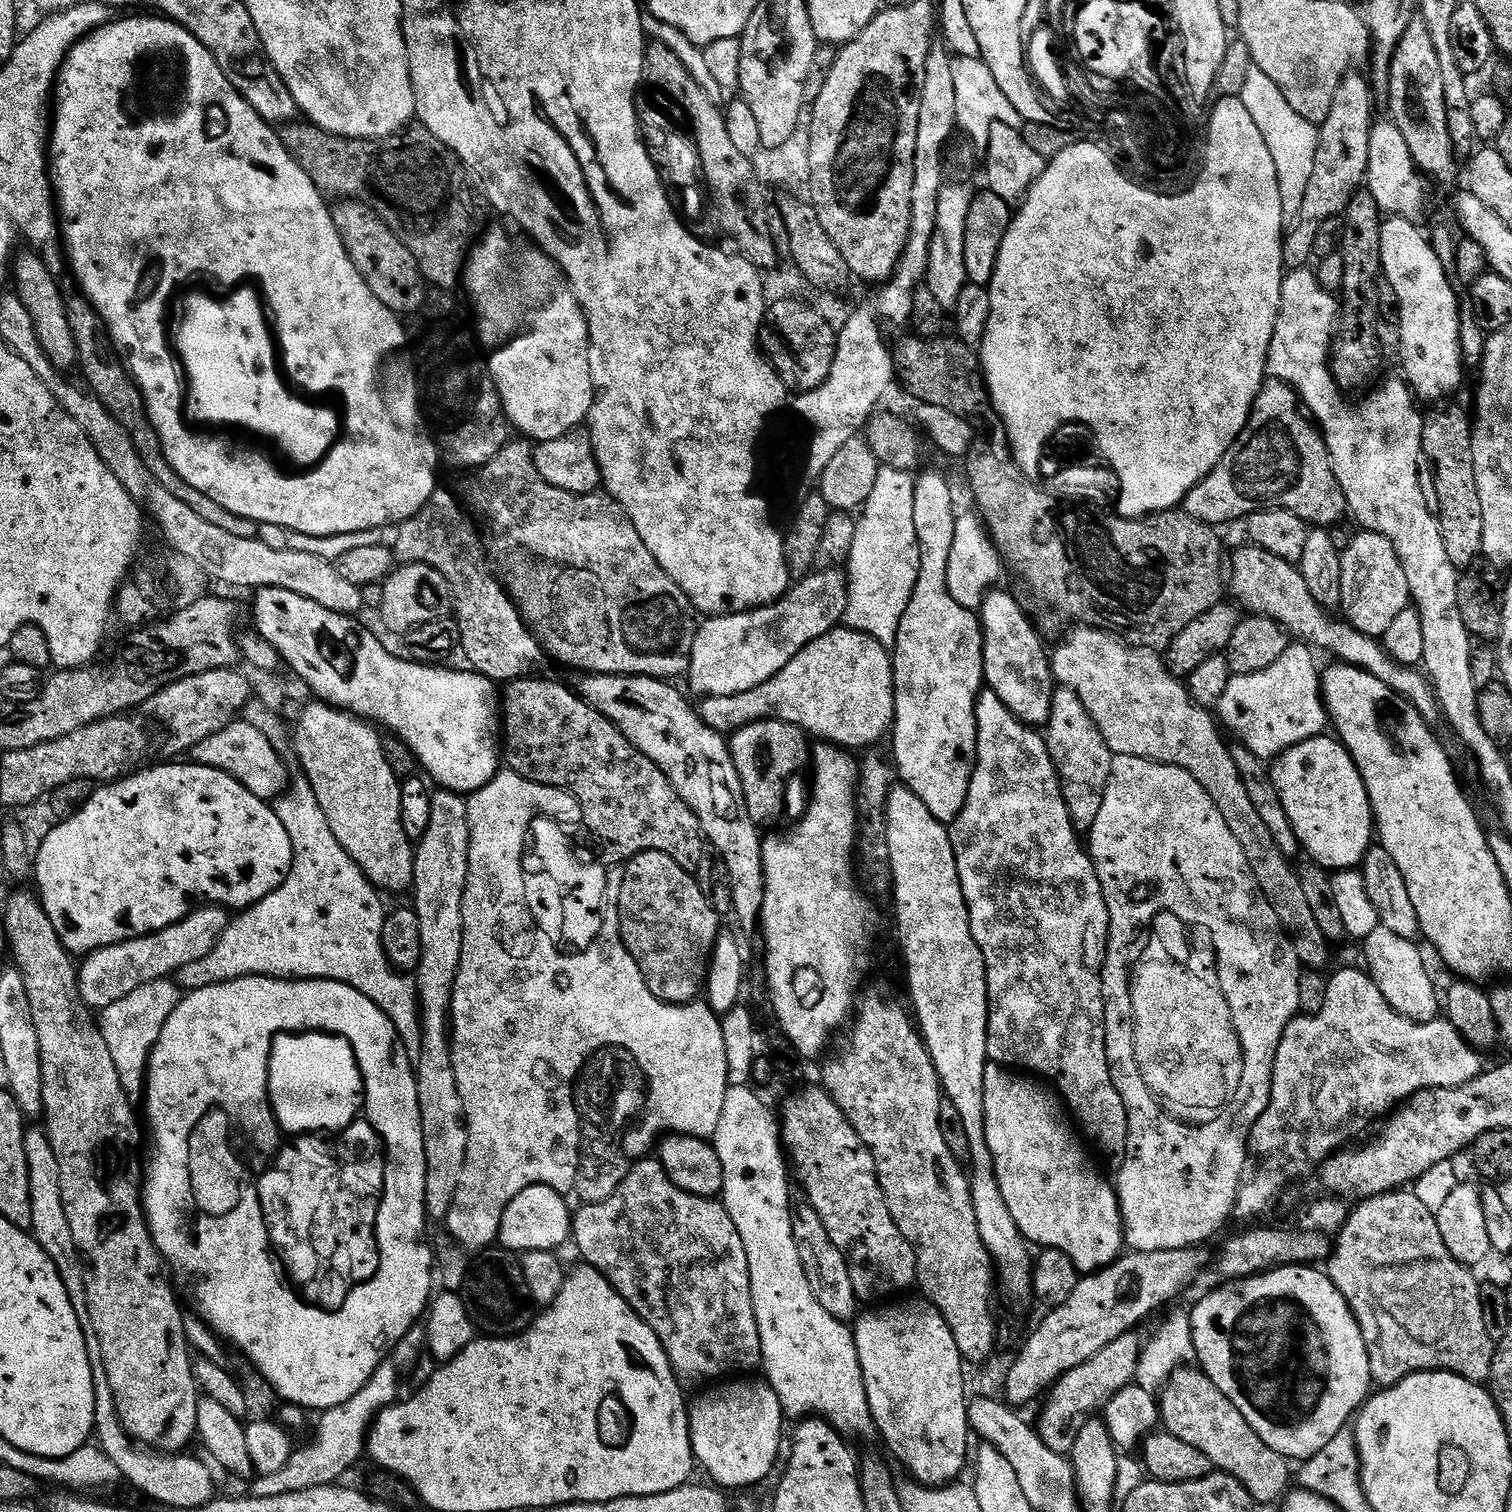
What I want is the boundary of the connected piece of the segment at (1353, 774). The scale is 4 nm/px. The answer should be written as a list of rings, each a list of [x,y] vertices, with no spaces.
[[[1315,736],[1276,757],[1270,768],[1274,790],[1282,798],[1282,810],[1286,810],[1286,818],[1290,818],[1290,826],[1294,826],[1294,834],[1309,861],[1327,870],[1359,869],[1374,843],[1372,803],[1354,758],[1339,739],[1329,736]]]

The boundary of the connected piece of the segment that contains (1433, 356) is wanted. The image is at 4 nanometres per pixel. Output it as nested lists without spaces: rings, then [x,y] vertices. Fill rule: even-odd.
[[[1388,216],[1384,220],[1382,226],[1382,266],[1384,267],[1383,275],[1386,280],[1393,287],[1394,294],[1396,295],[1396,307],[1400,311],[1400,320],[1398,323],[1398,330],[1400,330],[1400,364],[1404,367],[1403,377],[1410,388],[1415,392],[1415,395],[1419,397],[1421,401],[1432,400],[1431,402],[1444,402],[1452,396],[1460,388],[1460,383],[1464,380],[1464,371],[1466,371],[1466,365],[1464,362],[1464,355],[1460,349],[1460,321],[1462,319],[1462,311],[1460,312],[1460,304],[1456,301],[1456,292],[1452,289],[1452,284],[1448,281],[1450,278],[1449,269],[1442,266],[1442,262],[1438,258],[1436,251],[1432,249],[1432,241],[1427,235],[1423,236],[1420,233],[1421,225],[1414,220],[1407,220],[1401,216]]]

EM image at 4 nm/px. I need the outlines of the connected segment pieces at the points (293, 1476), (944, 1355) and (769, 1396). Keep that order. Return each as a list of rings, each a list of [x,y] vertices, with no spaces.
[[[385,1362],[374,1370],[370,1382],[358,1390],[352,1398],[346,1398],[333,1408],[323,1409],[319,1413],[320,1429],[316,1432],[316,1437],[312,1440],[309,1448],[297,1447],[288,1465],[282,1470],[274,1470],[274,1474],[266,1474],[259,1477],[255,1482],[255,1495],[258,1496],[278,1496],[280,1494],[294,1494],[298,1490],[310,1490],[314,1486],[326,1486],[337,1483],[356,1463],[360,1456],[366,1452],[366,1429],[371,1425],[375,1415],[381,1408],[388,1407],[389,1404],[397,1403],[398,1395],[396,1391],[400,1388],[401,1373],[394,1370],[391,1363]]]
[[[919,1303],[892,1304],[889,1308],[876,1306],[873,1312],[861,1311],[854,1320],[854,1335],[866,1398],[879,1439],[884,1439],[893,1458],[912,1475],[909,1477],[915,1483],[943,1486],[953,1483],[964,1463],[970,1460],[969,1401],[964,1390],[966,1364],[958,1350],[958,1342],[954,1342],[954,1334],[950,1334],[950,1326],[946,1326],[946,1318],[942,1318],[934,1305]]]
[[[736,1378],[731,1382],[720,1382],[701,1391],[696,1401],[691,1401],[688,1409],[688,1429],[692,1435],[692,1454],[697,1465],[700,1464],[712,1475],[711,1483],[721,1489],[748,1488],[760,1484],[772,1472],[776,1459],[780,1456],[780,1443],[786,1440],[783,1428],[786,1423],[784,1409],[780,1407],[778,1394],[767,1379]]]

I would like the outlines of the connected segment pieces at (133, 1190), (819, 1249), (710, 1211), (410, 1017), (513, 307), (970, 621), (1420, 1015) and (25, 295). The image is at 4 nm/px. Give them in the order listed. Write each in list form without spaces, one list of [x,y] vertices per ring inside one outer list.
[[[16,892],[8,900],[8,905],[4,908],[4,932],[8,935],[8,944],[12,947],[12,960],[11,963],[15,968],[22,974],[22,982],[26,982],[26,998],[30,998],[30,1014],[34,1018],[34,1030],[38,1030],[38,1050],[40,1051],[40,1057],[42,1058],[42,1088],[43,1088],[43,1102],[44,1102],[44,1114],[42,1117],[43,1127],[48,1133],[48,1141],[50,1146],[54,1150],[54,1158],[58,1160],[58,1174],[60,1175],[60,1185],[62,1186],[62,1202],[64,1203],[64,1209],[66,1210],[66,1222],[70,1222],[70,1234],[74,1234],[74,1242],[76,1243],[76,1251],[82,1257],[83,1263],[86,1265],[86,1271],[84,1274],[84,1289],[86,1290],[86,1299],[88,1300],[88,1309],[90,1310],[90,1322],[92,1323],[92,1329],[94,1334],[98,1338],[98,1346],[102,1350],[102,1362],[106,1366],[106,1378],[110,1382],[110,1390],[114,1394],[114,1406],[118,1410],[118,1418],[120,1419],[120,1424],[124,1427],[124,1431],[132,1437],[133,1440],[147,1446],[149,1449],[163,1452],[165,1454],[180,1454],[185,1451],[184,1448],[187,1446],[191,1440],[195,1441],[197,1439],[196,1434],[196,1422],[197,1422],[197,1406],[196,1402],[198,1399],[198,1385],[196,1383],[195,1374],[193,1372],[193,1361],[194,1356],[188,1353],[188,1332],[184,1329],[184,1316],[180,1313],[180,1308],[182,1309],[181,1301],[178,1299],[177,1293],[174,1291],[173,1285],[170,1283],[169,1277],[166,1275],[166,1265],[163,1260],[160,1259],[160,1251],[156,1248],[156,1243],[152,1240],[152,1231],[148,1228],[148,1217],[144,1215],[144,1205],[142,1203],[142,1164],[136,1161],[136,1151],[140,1148],[140,1132],[142,1136],[142,1124],[136,1121],[136,1112],[132,1109],[133,1101],[130,1099],[128,1092],[122,1086],[120,1081],[120,1075],[118,1070],[114,1066],[114,1058],[110,1058],[110,1046],[106,1046],[106,1038],[102,1038],[100,1033],[99,1023],[94,1019],[93,1013],[89,1011],[83,1000],[80,998],[80,984],[78,981],[78,968],[74,963],[72,965],[73,957],[64,949],[64,943],[62,938],[58,938],[58,930],[54,930],[54,922],[50,922],[50,918],[46,914],[44,905],[40,903],[39,899],[35,895],[32,896],[28,892]]]
[[[803,1191],[792,1192],[790,1222],[794,1232],[794,1246],[798,1246],[798,1258],[802,1262],[806,1282],[810,1282],[810,1290],[814,1290],[814,1298],[818,1298],[819,1304],[829,1314],[834,1314],[836,1320],[851,1321],[858,1312],[858,1297],[854,1294],[854,1282],[850,1282],[848,1264],[844,1261],[844,1255],[838,1250],[838,1246],[834,1246],[818,1210],[814,1210]]]
[[[637,1159],[629,1167],[626,1178],[622,1178],[622,1186],[618,1186],[618,1190],[614,1190],[614,1194],[610,1194],[610,1198],[606,1198],[602,1202],[584,1204],[580,1206],[580,1209],[578,1207],[575,1209],[571,1239],[576,1240],[581,1250],[581,1261],[589,1264],[591,1268],[597,1268],[612,1283],[617,1294],[638,1314],[638,1318],[642,1318],[642,1322],[646,1322],[646,1326],[650,1326],[650,1330],[654,1330],[654,1334],[658,1334],[668,1355],[668,1361],[672,1363],[672,1373],[676,1375],[676,1380],[681,1388],[700,1390],[713,1382],[720,1382],[725,1378],[735,1377],[737,1374],[755,1373],[752,1371],[755,1368],[757,1371],[762,1364],[762,1338],[758,1334],[758,1318],[754,1318],[754,1302],[750,1294],[750,1274],[746,1262],[746,1250],[742,1246],[738,1226],[734,1226],[734,1218],[730,1218],[730,1214],[719,1199],[690,1194],[686,1190],[674,1186],[674,1182],[670,1182],[670,1178],[664,1173],[659,1159],[648,1159]]]
[[[302,774],[291,777],[283,796],[277,796],[274,807],[278,814],[278,822],[286,826],[286,834],[290,834],[290,842],[294,850],[290,874],[266,898],[250,908],[245,908],[237,918],[229,919],[226,930],[218,938],[218,942],[206,958],[198,962],[186,962],[174,977],[181,989],[197,992],[206,986],[225,984],[231,980],[241,980],[244,976],[270,976],[278,980],[333,980],[346,986],[354,986],[358,994],[366,994],[390,1022],[394,1022],[394,1030],[398,1030],[400,1041],[408,1051],[413,1062],[420,1059],[422,1050],[422,1030],[420,1024],[420,995],[416,989],[416,981],[411,975],[395,968],[386,958],[382,946],[382,926],[386,915],[386,907],[380,899],[381,893],[364,876],[364,871],[342,850],[338,838],[334,838],[334,830],[330,830],[330,822],[326,822],[326,814],[318,806],[318,798],[314,798],[314,790],[310,782]]]
[[[496,228],[493,232],[488,232],[484,237],[477,239],[471,245],[470,251],[466,257],[466,263],[462,273],[463,287],[468,287],[468,296],[472,299],[472,308],[476,311],[476,328],[480,331],[480,340],[489,348],[492,353],[487,353],[486,359],[488,361],[488,372],[492,375],[492,381],[496,383],[498,394],[504,403],[504,412],[508,416],[509,425],[513,429],[516,428],[521,437],[527,438],[532,442],[539,442],[542,440],[557,440],[563,436],[575,433],[576,428],[585,423],[592,409],[592,405],[596,403],[598,395],[592,375],[590,374],[590,358],[588,357],[588,323],[584,317],[582,306],[578,302],[578,298],[574,294],[572,285],[569,284],[564,272],[558,265],[543,252],[542,249],[537,248],[535,244],[529,242],[527,239],[519,238],[515,240],[514,237],[508,236],[508,232],[504,228]]]
[[[921,471],[915,477],[914,490],[914,530],[918,530],[918,546],[920,547],[920,573],[918,586],[914,586],[914,594],[910,598],[910,606],[906,606],[906,614],[902,614],[902,622],[898,626],[896,647],[891,649],[892,669],[894,670],[894,706],[896,707],[896,722],[890,733],[892,752],[896,755],[894,768],[902,779],[903,787],[914,790],[922,803],[930,809],[930,814],[938,818],[945,826],[951,826],[962,814],[962,806],[966,806],[966,794],[970,790],[972,772],[976,769],[976,700],[979,698],[984,682],[984,629],[980,627],[980,617],[973,609],[958,606],[954,598],[950,598],[950,590],[946,586],[946,562],[950,560],[950,545],[954,543],[954,522],[958,515],[957,509],[952,509],[952,488],[948,480],[940,472]]]
[[[1379,927],[1369,937],[1362,941],[1364,947],[1364,960],[1366,971],[1371,976],[1372,981],[1378,986],[1378,990],[1382,990],[1382,998],[1386,998],[1386,1002],[1390,1002],[1390,1006],[1394,1006],[1394,1010],[1398,1010],[1398,1014],[1402,1014],[1406,1018],[1410,1018],[1414,1022],[1430,1022],[1437,1019],[1442,1012],[1442,1000],[1436,996],[1436,988],[1432,985],[1432,980],[1428,977],[1428,968],[1424,965],[1424,956],[1416,949],[1417,945],[1413,941],[1406,938],[1398,938],[1398,934],[1392,933],[1390,930]]]
[[[22,252],[14,260],[14,280],[16,276],[14,293],[29,311],[30,318],[34,322],[34,328],[37,330],[38,341],[41,342],[42,350],[49,356],[50,362],[61,370],[75,369],[77,367],[76,347],[68,321],[66,295],[64,296],[59,282],[56,281],[55,274],[48,269],[48,264],[42,257],[35,256],[32,252]]]

